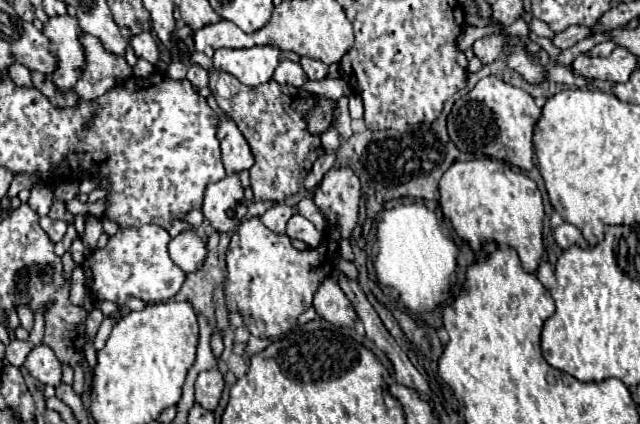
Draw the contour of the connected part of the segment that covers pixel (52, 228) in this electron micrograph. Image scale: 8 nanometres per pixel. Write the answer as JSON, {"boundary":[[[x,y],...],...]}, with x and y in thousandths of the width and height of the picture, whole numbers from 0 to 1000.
{"boundary":[[[64,512],[64,535],[67,535],[67,545],[77,554],[77,564],[80,564],[83,573],[92,573],[92,568],[102,559],[105,526],[102,526],[102,521],[80,517],[80,512]]]}

